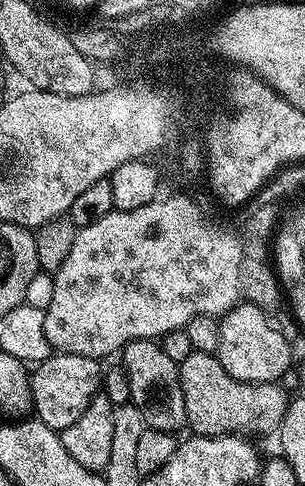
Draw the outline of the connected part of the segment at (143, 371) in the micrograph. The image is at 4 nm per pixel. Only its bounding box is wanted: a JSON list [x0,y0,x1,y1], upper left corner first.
[119,339,187,432]

